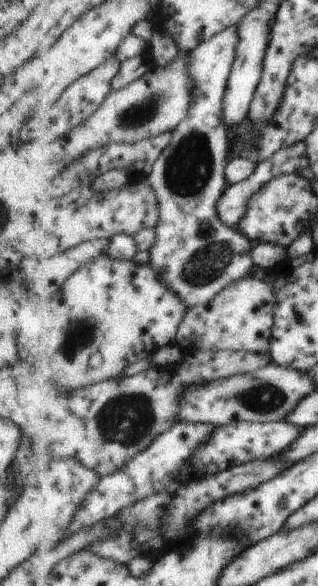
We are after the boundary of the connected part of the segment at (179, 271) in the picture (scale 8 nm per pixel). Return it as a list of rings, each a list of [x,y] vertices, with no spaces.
[[[237,25],[223,30],[204,41],[192,52],[190,70],[195,80],[193,106],[189,116],[172,132],[173,141],[164,149],[160,158],[148,176],[159,200],[160,222],[156,226],[157,244],[149,251],[149,265],[166,287],[174,291],[189,307],[205,305],[218,293],[234,284],[256,265],[253,259],[254,242],[238,228],[222,222],[216,212],[216,202],[230,185],[225,175],[226,165],[233,156],[233,132],[225,125],[223,119],[223,102],[229,78],[233,72],[233,64],[237,60],[237,48],[241,44],[241,36]]]

